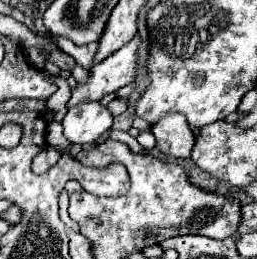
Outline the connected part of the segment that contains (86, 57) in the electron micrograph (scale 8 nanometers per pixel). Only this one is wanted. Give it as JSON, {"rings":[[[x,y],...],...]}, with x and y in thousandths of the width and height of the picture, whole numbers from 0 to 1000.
{"rings":[[[218,143],[218,174],[233,181],[233,189],[249,189],[272,220],[288,220],[288,236],[304,243],[304,251],[319,251],[327,266],[350,266],[358,259],[358,228],[366,228],[366,205],[374,205],[374,189],[381,189],[381,174],[374,166],[342,166],[342,174],[288,174],[272,151],[257,151],[257,143]]]}

